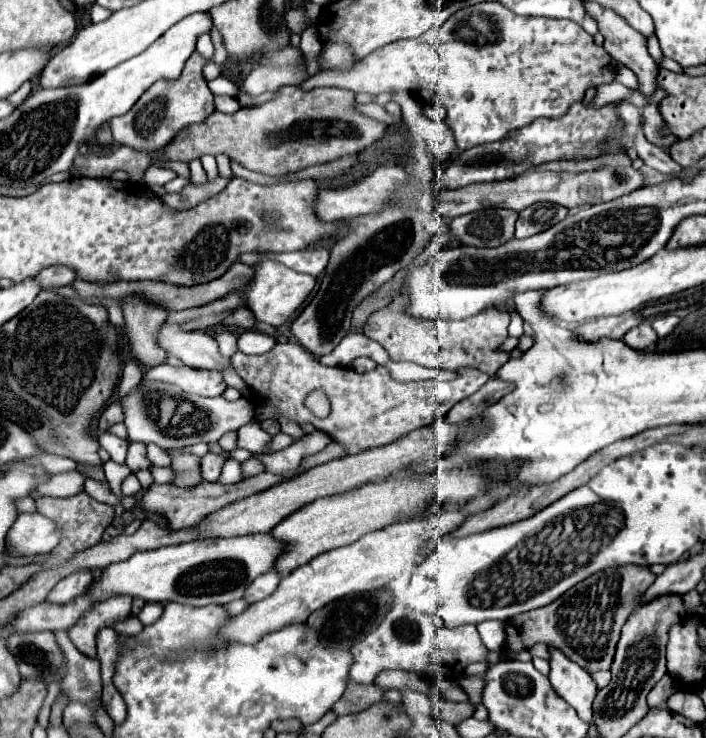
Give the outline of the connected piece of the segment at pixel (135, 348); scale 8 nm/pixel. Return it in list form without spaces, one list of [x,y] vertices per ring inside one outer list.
[[[138,296],[126,298],[122,302],[126,336],[130,342],[130,354],[142,368],[154,368],[166,360],[164,348],[156,340],[156,330],[160,330],[166,320],[166,310],[144,302]]]

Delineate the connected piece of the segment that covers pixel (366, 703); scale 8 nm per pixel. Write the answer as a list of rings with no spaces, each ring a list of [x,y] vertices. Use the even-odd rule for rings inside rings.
[[[348,680],[344,696],[334,704],[332,710],[336,712],[336,716],[356,714],[356,712],[368,710],[376,702],[384,702],[384,690],[378,684],[364,686],[364,684],[356,684]]]

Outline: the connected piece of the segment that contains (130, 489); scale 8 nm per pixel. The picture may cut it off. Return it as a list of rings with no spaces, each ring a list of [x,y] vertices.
[[[134,473],[126,477],[121,484],[121,491],[124,496],[133,496],[141,490],[142,486]]]

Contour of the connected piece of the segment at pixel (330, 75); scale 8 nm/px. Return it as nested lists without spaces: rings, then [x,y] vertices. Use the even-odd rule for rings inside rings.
[[[484,2],[462,8],[452,14],[442,26],[430,28],[418,38],[398,40],[372,52],[372,56],[360,60],[348,72],[320,70],[310,80],[300,84],[302,90],[318,86],[348,88],[352,92],[380,94],[392,90],[408,90],[430,103],[435,97],[446,110],[446,124],[454,134],[456,148],[468,150],[484,142],[502,140],[506,134],[532,124],[536,118],[560,118],[569,107],[584,98],[586,88],[614,82],[616,70],[622,68],[618,60],[612,60],[602,46],[598,46],[584,28],[572,20],[542,18],[542,16],[516,16],[508,12],[504,4]]]

